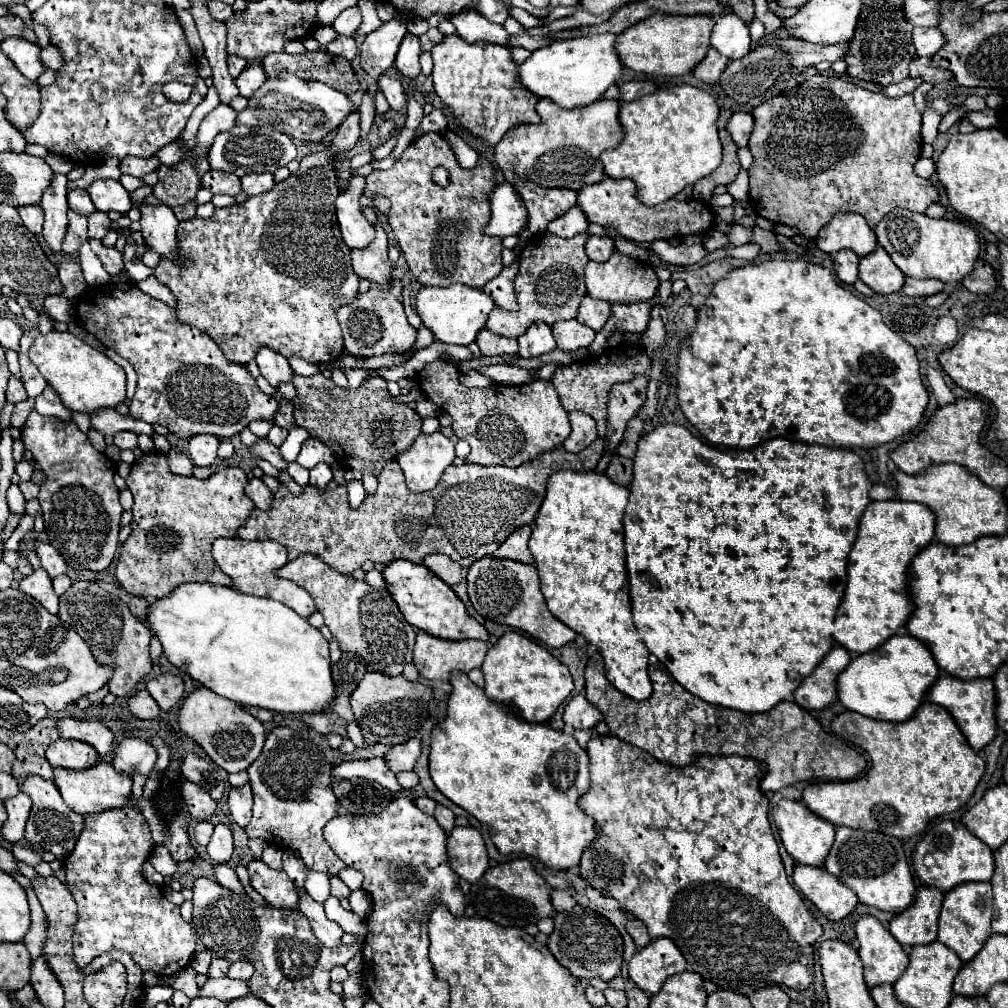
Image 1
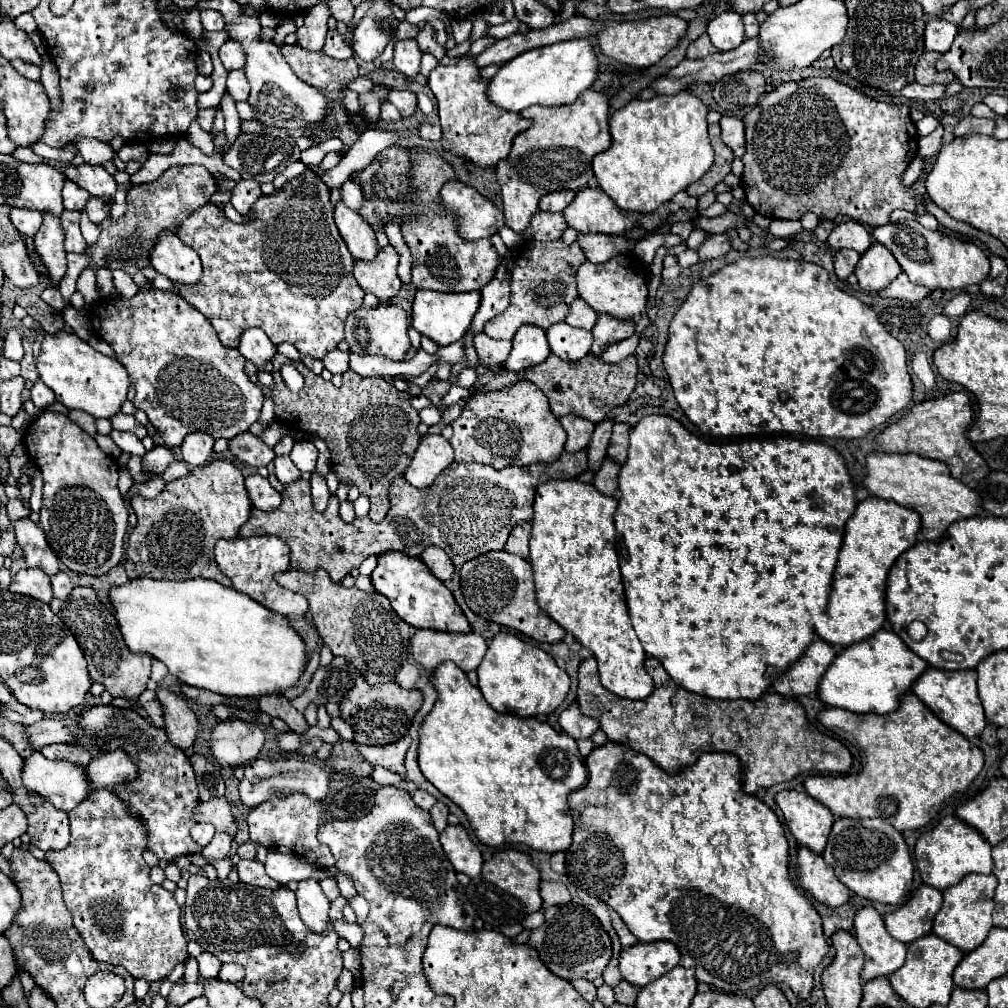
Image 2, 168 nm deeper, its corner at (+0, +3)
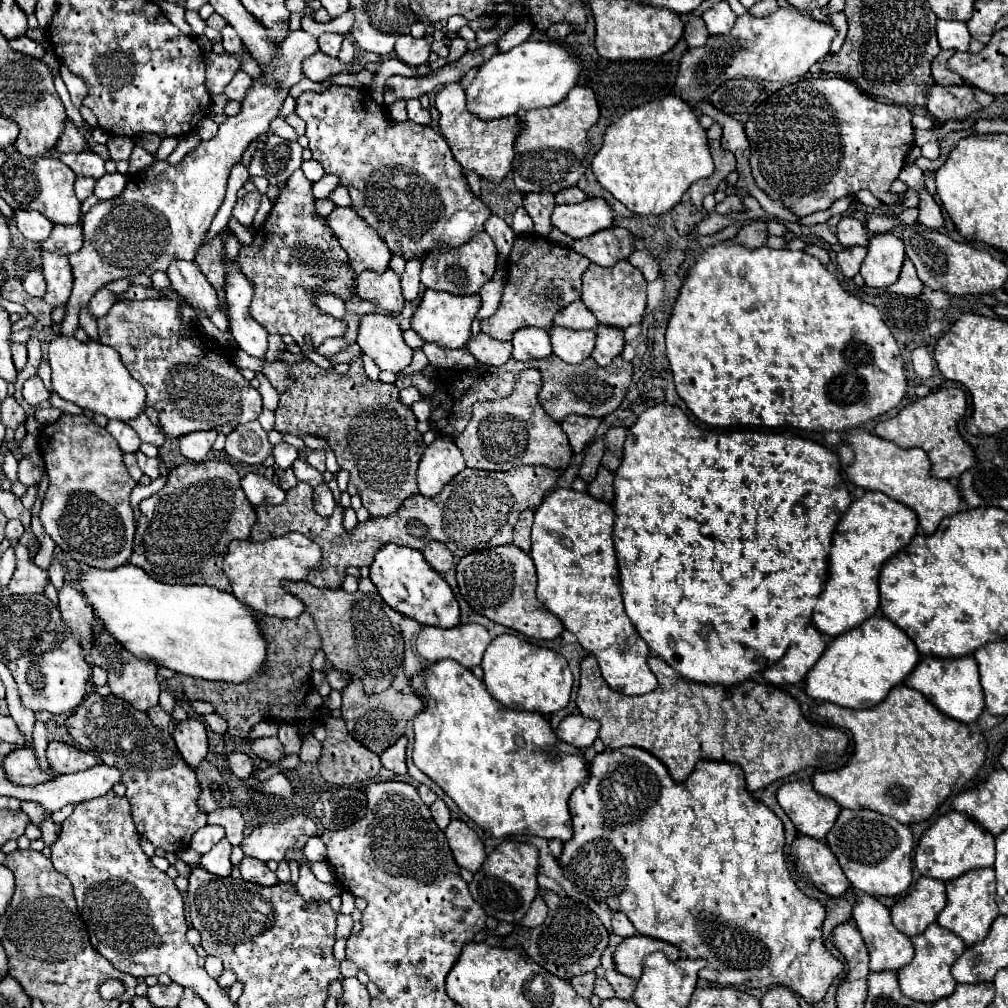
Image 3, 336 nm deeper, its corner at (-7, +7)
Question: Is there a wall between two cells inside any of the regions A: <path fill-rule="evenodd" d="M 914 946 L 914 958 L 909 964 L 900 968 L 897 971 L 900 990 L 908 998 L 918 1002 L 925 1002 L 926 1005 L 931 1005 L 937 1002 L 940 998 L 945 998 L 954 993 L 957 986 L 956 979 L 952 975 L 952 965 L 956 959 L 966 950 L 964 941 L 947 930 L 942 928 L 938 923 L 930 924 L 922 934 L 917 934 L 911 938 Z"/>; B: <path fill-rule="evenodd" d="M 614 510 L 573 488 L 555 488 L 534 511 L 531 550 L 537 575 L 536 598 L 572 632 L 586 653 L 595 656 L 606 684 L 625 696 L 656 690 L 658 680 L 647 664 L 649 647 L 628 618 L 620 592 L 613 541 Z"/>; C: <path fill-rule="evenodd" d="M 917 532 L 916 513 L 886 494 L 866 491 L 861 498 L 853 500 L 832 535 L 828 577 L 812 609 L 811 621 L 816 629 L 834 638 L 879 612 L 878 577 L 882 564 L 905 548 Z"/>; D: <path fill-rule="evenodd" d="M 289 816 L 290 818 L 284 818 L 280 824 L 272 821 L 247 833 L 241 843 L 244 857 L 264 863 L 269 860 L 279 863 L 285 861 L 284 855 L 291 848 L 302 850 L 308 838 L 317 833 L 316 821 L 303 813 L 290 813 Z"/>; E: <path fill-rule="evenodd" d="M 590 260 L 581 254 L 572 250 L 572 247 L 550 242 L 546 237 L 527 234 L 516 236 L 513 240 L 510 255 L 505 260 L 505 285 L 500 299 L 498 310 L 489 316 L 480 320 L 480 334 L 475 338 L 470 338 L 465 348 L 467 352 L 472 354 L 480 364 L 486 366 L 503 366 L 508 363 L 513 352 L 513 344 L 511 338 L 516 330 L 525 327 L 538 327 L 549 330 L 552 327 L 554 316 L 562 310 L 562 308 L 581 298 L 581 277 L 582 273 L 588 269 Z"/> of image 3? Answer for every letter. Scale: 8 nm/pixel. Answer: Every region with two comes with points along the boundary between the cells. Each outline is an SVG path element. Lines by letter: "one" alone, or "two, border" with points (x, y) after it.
A: one
B: one
C: one
D: one
E: two, border (481, 332), (483, 331), (495, 339), (510, 341)

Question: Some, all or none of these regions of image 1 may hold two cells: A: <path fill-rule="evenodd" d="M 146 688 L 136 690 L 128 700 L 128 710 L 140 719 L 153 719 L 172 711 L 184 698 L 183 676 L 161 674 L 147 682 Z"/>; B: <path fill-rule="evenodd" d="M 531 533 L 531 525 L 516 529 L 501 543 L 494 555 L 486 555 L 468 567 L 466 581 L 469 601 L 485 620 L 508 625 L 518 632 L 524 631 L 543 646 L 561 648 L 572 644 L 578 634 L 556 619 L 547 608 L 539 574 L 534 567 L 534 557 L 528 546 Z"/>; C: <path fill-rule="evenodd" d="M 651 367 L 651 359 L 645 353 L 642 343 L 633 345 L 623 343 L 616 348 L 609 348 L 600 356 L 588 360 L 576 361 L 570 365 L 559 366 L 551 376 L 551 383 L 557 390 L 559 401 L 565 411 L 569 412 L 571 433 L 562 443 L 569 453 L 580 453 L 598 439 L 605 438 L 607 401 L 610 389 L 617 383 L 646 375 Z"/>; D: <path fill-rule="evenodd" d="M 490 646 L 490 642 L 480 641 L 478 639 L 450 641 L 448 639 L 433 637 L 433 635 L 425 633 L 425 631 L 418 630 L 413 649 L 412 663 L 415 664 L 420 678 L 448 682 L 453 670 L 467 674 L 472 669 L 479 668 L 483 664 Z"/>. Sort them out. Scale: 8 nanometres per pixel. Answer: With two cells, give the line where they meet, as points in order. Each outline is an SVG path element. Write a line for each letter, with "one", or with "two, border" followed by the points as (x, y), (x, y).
A: two, border (146, 688), (154, 700), (163, 712)
B: two, border (493, 555), (513, 560), (533, 565)
C: two, border (569, 412), (571, 410), (580, 410), (588, 414), (594, 420), (598, 436)
D: one

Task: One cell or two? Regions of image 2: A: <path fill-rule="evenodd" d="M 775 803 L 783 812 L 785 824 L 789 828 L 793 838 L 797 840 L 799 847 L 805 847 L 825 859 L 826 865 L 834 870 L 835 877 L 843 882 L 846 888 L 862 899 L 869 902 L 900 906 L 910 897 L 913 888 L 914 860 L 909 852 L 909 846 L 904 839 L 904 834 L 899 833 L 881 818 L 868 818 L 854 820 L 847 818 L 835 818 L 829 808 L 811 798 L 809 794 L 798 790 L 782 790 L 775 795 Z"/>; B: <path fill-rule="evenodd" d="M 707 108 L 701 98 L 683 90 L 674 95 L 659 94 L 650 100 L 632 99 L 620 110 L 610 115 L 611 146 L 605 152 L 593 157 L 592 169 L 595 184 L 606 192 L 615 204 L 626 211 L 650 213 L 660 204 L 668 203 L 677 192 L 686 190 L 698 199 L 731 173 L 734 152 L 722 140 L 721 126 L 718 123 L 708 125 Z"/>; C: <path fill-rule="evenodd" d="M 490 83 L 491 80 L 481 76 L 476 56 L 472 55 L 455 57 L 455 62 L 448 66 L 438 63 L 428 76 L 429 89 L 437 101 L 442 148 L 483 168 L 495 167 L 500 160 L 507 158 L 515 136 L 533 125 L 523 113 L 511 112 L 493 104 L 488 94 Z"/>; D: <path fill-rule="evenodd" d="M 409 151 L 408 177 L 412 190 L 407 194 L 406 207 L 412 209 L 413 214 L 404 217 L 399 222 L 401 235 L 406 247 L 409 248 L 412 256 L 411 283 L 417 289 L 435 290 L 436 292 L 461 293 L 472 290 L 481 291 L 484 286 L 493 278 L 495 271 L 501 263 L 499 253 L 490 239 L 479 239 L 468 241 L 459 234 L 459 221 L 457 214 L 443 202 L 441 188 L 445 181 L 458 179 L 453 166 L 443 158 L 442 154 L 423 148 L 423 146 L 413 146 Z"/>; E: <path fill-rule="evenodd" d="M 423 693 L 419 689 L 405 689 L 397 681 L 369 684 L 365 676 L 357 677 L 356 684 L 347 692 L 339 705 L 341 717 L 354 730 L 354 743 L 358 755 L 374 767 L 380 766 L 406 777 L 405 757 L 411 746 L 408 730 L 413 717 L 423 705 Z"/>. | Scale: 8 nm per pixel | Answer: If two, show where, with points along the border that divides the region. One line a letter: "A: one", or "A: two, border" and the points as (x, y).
A: two, border (835, 818), (830, 834), (822, 852), (819, 854)
B: two, border (708, 125), (707, 137), (714, 153), (712, 163), (703, 175), (693, 181), (686, 189)
C: one
D: one
E: two, border (407, 735), (405, 734), (398, 740), (383, 745), (356, 744)

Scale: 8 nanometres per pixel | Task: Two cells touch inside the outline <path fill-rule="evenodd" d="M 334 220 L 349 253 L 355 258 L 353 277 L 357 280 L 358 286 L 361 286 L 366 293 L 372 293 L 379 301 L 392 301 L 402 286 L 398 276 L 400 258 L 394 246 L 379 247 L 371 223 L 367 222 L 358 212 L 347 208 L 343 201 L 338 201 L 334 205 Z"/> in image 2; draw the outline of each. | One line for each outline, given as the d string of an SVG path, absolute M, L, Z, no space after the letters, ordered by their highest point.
M343 201L334 205L334 220L341 238L355 260L375 259L380 247L370 222L358 212L347 208Z
M394 246L380 247L375 259L355 260L353 277L362 290L372 293L379 301L392 301L402 286L398 276L399 259Z

